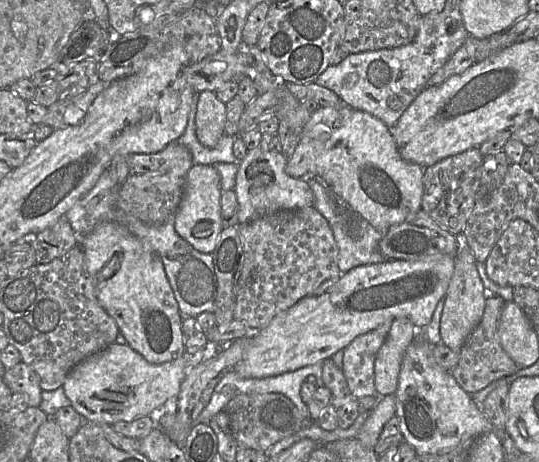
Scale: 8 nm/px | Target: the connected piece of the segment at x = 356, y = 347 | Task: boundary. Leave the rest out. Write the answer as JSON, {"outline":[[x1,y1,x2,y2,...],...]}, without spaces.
{"outline":[[386,321,356,337,343,349,342,371,351,393,358,399,379,396,375,387,374,362,392,324]]}

